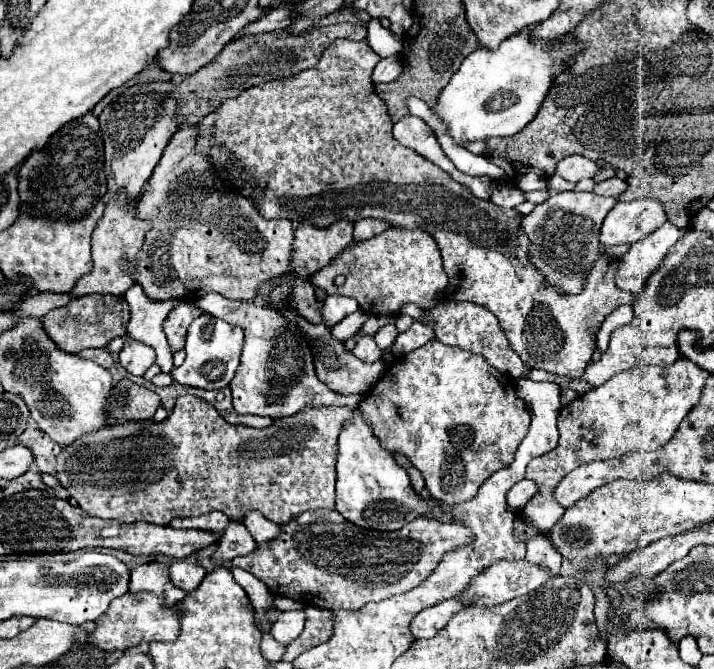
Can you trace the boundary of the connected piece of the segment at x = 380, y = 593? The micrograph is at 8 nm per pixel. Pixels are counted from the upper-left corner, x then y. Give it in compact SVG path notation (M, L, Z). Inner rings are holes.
M308 510L292 518L286 526L280 526L280 536L270 544L258 546L256 552L232 560L232 566L238 566L246 572L252 572L262 580L272 594L294 598L306 606L314 604L326 610L358 610L366 602L380 602L386 596L408 592L418 586L438 564L446 550L462 546L470 540L470 532L462 524L444 524L432 518L414 518L410 524L394 532L376 532L354 526L344 520L336 510Z

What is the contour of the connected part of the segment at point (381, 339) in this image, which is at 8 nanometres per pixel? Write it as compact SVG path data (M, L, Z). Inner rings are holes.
M386 324L386 326L382 326L382 328L376 332L374 340L376 340L376 344L378 344L382 350L388 350L388 348L394 344L396 336L398 336L396 326L394 326L394 324Z

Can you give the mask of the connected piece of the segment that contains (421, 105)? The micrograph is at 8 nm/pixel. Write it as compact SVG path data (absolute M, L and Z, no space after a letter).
M408 98L406 100L406 104L408 104L408 110L410 110L410 114L414 114L414 116L418 116L418 118L422 118L424 122L428 122L432 128L440 128L442 126L442 122L440 120L436 120L434 116L432 116L432 112L428 110L428 104L426 102L422 102L422 100L418 100L418 98Z

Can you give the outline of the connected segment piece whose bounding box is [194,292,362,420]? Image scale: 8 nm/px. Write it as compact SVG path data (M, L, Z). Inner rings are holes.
M214 292L198 298L194 304L198 304L202 312L208 312L230 324L236 324L246 332L246 344L242 350L240 366L236 370L234 380L230 382L234 412L270 416L278 420L292 416L306 406L332 404L332 406L358 408L362 394L344 396L330 390L324 382L320 382L314 370L314 358L306 336L300 332L296 324L286 320L286 316L280 310L270 306L258 306L256 302L228 300Z

